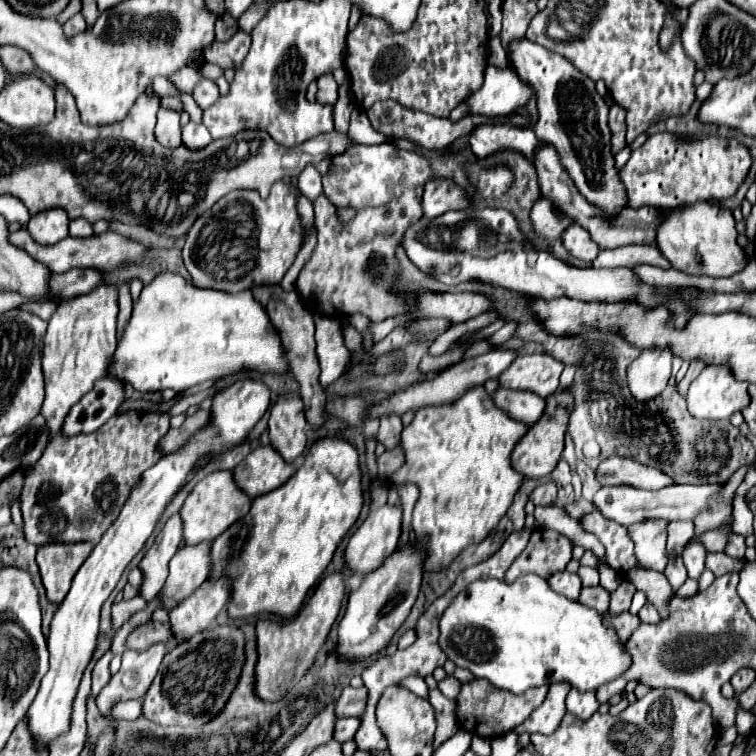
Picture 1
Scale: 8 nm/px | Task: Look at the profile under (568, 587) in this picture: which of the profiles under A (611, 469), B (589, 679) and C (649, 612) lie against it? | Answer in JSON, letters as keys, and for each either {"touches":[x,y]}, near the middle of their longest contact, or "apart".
{"A":"apart","B":{"touches":[558,593]},"C":"apart"}

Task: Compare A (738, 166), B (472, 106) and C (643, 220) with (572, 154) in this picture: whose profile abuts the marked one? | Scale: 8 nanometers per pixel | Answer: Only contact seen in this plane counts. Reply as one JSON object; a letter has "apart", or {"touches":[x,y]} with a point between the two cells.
{"A":{"touches":[622,185]},"B":{"touches":[516,73]},"C":{"touches":[574,181]}}

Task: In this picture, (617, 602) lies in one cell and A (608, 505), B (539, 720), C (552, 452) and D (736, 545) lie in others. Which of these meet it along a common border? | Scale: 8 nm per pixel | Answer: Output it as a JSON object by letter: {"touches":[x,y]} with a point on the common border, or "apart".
{"A":"apart","B":"apart","C":"apart","D":"apart"}

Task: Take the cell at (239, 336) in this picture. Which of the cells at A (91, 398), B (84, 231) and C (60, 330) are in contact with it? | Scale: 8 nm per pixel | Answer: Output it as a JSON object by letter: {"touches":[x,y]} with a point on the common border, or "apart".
{"A":{"touches":[117,379]},"B":"apart","C":{"touches":[113,356]}}

